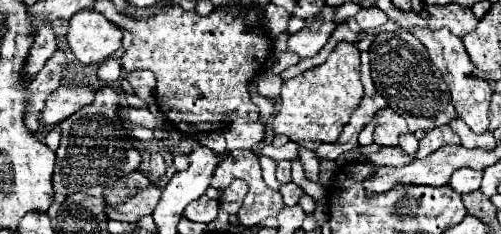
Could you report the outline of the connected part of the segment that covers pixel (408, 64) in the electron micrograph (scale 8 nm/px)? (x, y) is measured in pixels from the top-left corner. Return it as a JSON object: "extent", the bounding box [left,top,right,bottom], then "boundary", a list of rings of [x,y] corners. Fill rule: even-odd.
{"extent":[368,28,458,134],"boundary":[[[398,28],[396,32],[380,32],[368,48],[368,54],[376,92],[386,96],[388,106],[406,118],[408,130],[412,130],[412,134],[416,130],[428,132],[458,118],[450,102],[448,86],[444,84],[440,72],[430,66],[426,46],[418,42],[410,32],[404,28]]]}

